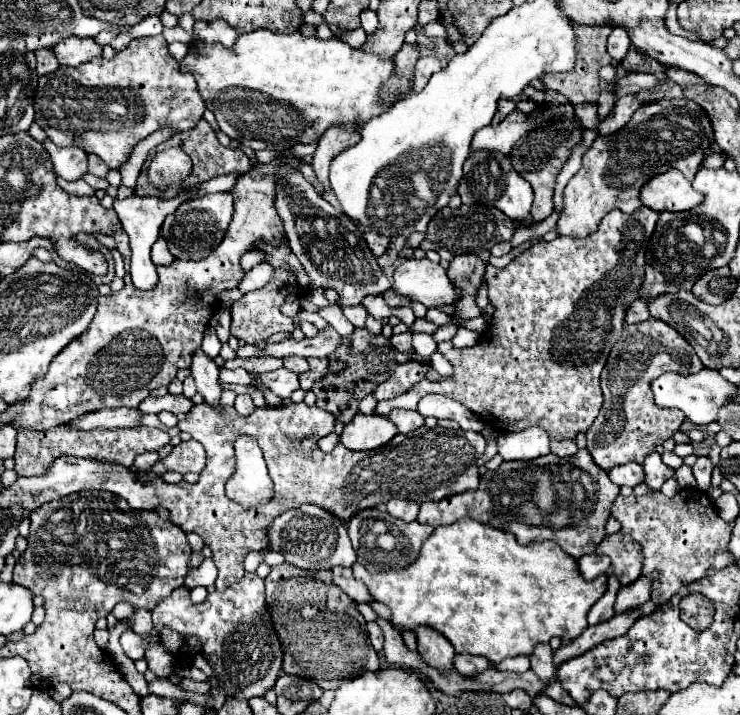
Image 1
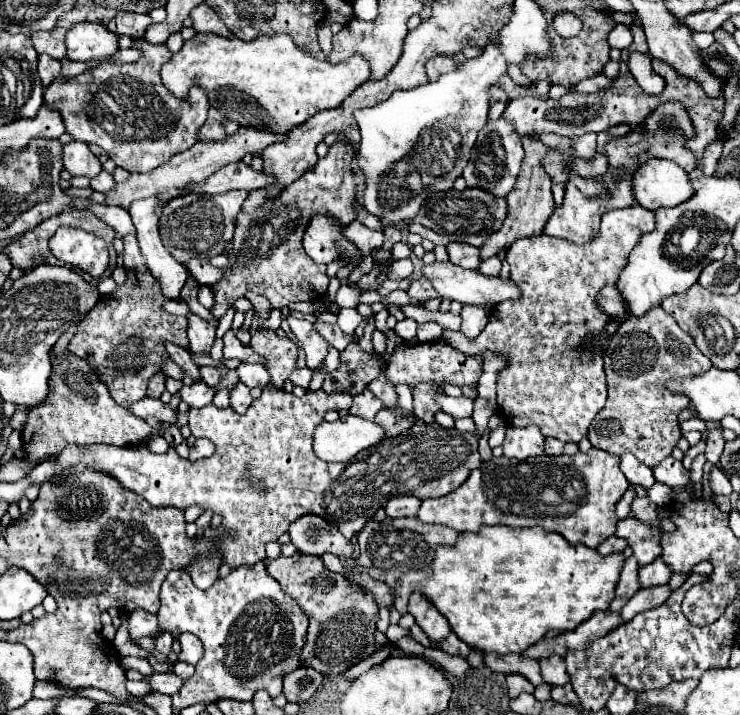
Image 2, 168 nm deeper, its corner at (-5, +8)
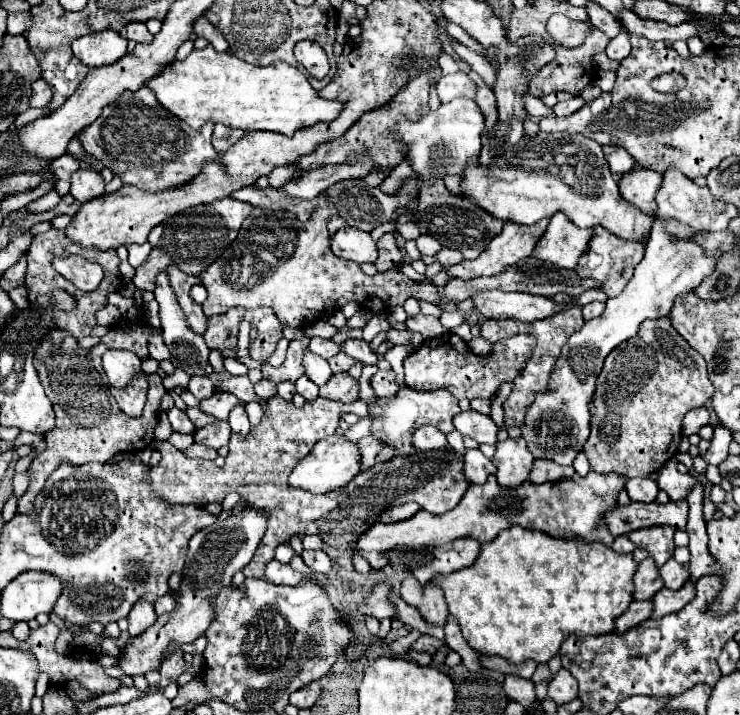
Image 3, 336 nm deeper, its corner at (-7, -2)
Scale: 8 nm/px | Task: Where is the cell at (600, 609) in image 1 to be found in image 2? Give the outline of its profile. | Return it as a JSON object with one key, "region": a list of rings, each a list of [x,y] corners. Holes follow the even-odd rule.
{"region":[[[631,556],[629,560],[625,560],[625,566],[621,570],[621,578],[615,588],[615,598],[609,604],[609,612],[621,612],[621,608],[627,604],[627,600],[639,590],[637,572],[639,572],[639,566],[635,564],[635,558]]]}

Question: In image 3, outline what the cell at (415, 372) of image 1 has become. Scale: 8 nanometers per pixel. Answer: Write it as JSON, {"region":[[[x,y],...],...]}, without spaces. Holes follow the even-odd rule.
{"region":[[[445,334],[439,338],[425,340],[417,350],[413,350],[405,358],[405,384],[413,390],[449,390],[457,400],[473,400],[473,398],[493,398],[497,388],[505,382],[513,382],[515,376],[525,368],[531,350],[537,340],[533,334],[517,334],[511,338],[499,340],[491,354],[477,356],[469,350],[467,342],[463,342],[455,334]]]}

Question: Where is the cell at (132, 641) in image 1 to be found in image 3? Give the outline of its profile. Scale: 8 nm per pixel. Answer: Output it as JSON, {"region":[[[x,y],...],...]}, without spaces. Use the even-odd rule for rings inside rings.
{"region":[[[137,600],[135,606],[129,612],[129,634],[137,636],[141,632],[147,630],[147,626],[151,626],[155,622],[157,614],[153,610],[153,604],[149,604],[147,600]]]}

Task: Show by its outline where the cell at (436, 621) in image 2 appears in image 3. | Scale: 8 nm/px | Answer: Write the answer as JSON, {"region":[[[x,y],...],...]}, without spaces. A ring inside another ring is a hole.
{"region":[[[407,576],[401,584],[401,598],[411,602],[429,624],[443,626],[445,618],[449,616],[443,590],[433,582],[419,584],[415,576]]]}

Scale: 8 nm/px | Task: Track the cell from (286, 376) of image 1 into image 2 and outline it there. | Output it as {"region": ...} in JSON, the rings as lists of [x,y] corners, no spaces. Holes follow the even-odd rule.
{"region":[[[305,366],[305,368],[295,368],[289,376],[289,380],[295,384],[295,386],[301,386],[301,388],[307,388],[309,382],[311,382],[311,370]]]}

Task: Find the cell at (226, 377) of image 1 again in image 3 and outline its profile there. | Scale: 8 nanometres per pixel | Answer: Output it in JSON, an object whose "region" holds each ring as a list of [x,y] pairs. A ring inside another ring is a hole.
{"region":[[[261,380],[259,384],[255,384],[255,392],[257,392],[257,396],[269,400],[269,398],[273,398],[277,394],[277,386],[273,382],[269,382],[269,380]]]}

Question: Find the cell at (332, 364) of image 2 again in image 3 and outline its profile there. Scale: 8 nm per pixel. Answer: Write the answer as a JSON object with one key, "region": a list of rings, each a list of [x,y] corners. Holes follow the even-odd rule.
{"region":[[[340,351],[337,355],[331,358],[331,370],[334,374],[340,373],[342,371],[348,371],[356,362],[354,358],[348,356],[344,352]]]}

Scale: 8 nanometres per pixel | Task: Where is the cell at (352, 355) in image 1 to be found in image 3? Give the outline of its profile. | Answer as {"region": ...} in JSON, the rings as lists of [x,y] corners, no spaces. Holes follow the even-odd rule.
{"region":[[[347,372],[335,374],[325,386],[321,386],[319,396],[327,398],[327,400],[349,404],[349,402],[357,400],[357,396],[359,396],[359,382],[353,380]]]}

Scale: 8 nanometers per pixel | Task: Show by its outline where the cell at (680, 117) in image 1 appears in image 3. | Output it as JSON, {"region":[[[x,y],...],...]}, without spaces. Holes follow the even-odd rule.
{"region":[[[555,214],[549,218],[549,226],[539,238],[533,256],[555,266],[575,268],[583,250],[587,250],[589,238],[591,230],[581,230],[573,226],[573,222],[569,222],[563,214]]]}

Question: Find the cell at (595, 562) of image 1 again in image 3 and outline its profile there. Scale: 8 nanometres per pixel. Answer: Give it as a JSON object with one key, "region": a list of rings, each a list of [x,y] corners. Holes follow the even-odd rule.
{"region":[[[617,536],[615,542],[611,544],[611,548],[613,548],[615,552],[619,552],[619,554],[631,554],[631,552],[635,550],[635,544],[633,544],[627,536]]]}

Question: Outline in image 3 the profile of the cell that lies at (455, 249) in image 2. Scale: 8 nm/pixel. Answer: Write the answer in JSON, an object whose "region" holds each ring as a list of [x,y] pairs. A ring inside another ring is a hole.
{"region":[[[441,248],[435,256],[433,256],[441,266],[453,266],[453,264],[457,264],[457,262],[461,262],[463,260],[463,256],[461,256],[461,252],[459,250],[451,250],[451,248]]]}

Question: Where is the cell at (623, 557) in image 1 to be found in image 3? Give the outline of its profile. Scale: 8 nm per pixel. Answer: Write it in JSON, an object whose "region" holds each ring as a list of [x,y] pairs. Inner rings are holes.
{"region":[[[651,526],[631,532],[629,540],[635,542],[639,548],[645,548],[657,566],[663,566],[675,550],[673,534],[675,530],[671,526]]]}

